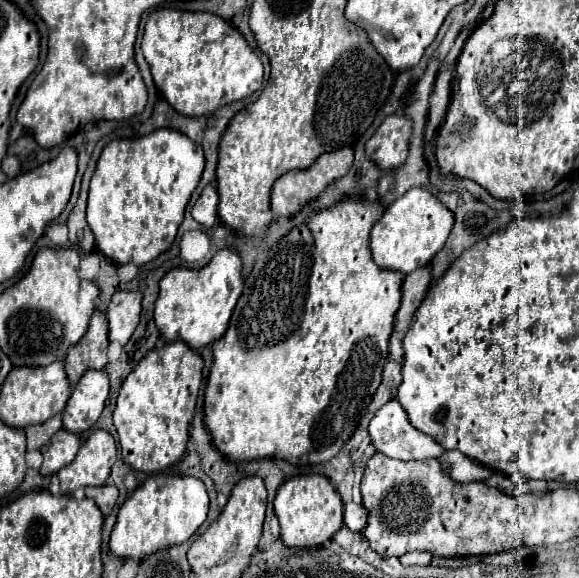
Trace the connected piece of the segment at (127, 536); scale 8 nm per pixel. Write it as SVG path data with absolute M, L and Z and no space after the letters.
M166 474L150 476L120 506L108 548L116 558L142 560L158 550L188 540L206 520L206 514L208 514L208 494L202 480L194 476L166 476Z

